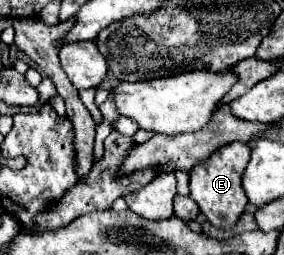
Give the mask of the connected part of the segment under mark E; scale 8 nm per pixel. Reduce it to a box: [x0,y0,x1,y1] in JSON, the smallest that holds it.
[188,141,250,229]

